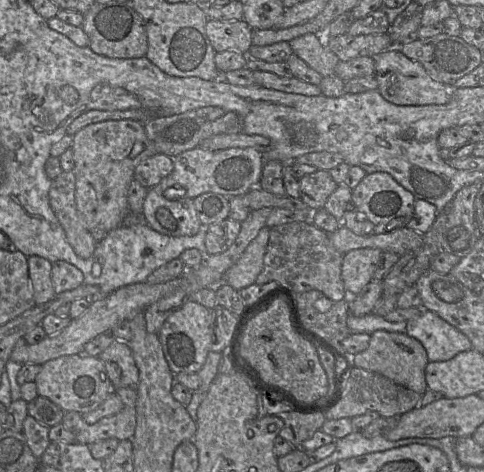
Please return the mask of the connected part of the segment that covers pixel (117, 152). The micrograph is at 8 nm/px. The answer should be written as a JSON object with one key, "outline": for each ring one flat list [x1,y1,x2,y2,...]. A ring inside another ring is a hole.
{"outline":[[106,120,89,124,73,135,71,149,74,157,75,199,78,216,94,239,101,241,110,231,120,227,130,212,128,188,134,179,135,168,145,159,158,154,147,138,144,123,136,120]]}

